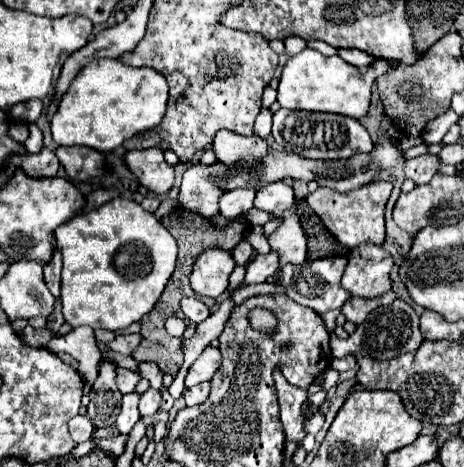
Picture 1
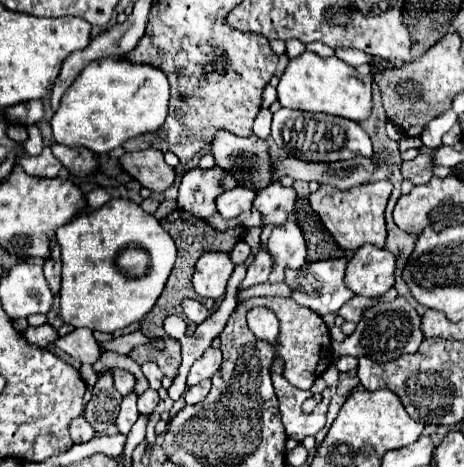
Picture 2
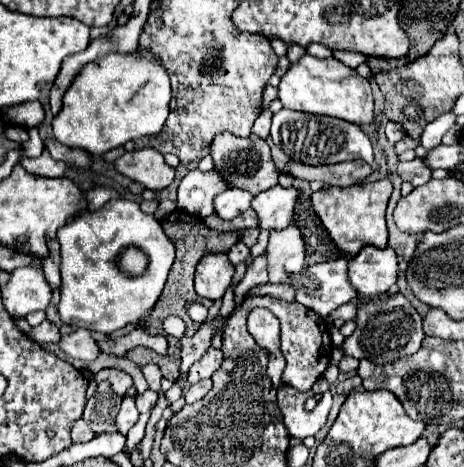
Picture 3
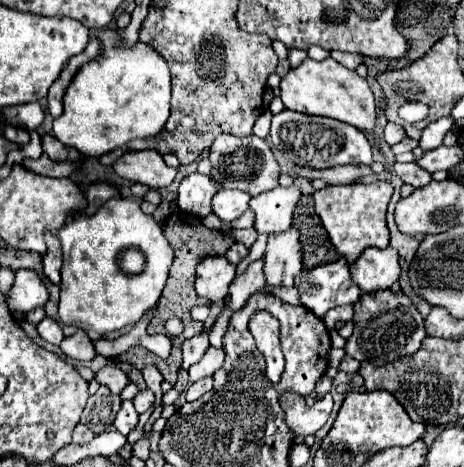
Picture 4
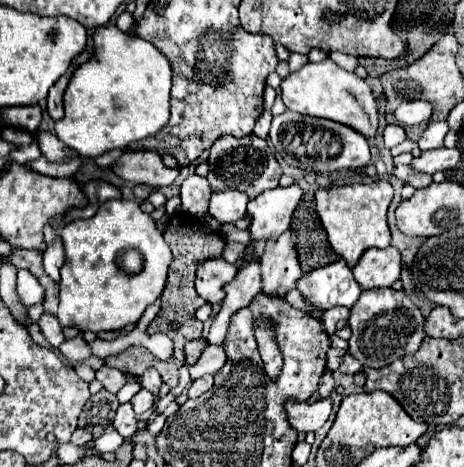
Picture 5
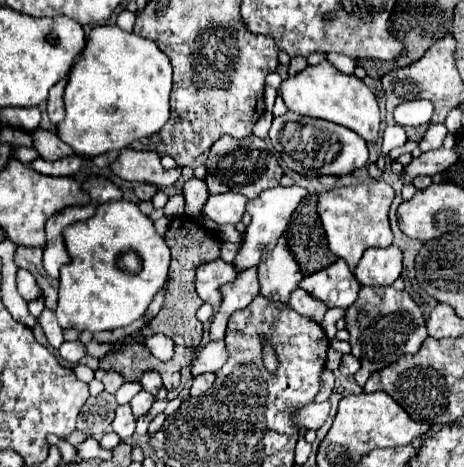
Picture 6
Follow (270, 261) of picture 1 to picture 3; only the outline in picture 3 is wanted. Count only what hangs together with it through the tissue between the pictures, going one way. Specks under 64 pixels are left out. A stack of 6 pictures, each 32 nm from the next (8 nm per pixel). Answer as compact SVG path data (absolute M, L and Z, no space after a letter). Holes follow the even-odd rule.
M262 254L262 256L254 258L254 260L248 264L244 278L234 286L234 304L240 306L240 304L246 300L246 296L248 296L248 292L250 292L252 288L262 286L262 284L266 284L266 282L268 282L266 256Z

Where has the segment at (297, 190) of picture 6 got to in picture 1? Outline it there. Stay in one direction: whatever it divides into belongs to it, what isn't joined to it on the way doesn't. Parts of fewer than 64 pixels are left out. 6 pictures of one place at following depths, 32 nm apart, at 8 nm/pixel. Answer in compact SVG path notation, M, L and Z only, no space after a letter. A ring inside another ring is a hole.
M272 182L256 192L254 208L272 214L274 220L284 220L286 210L294 206L294 190L282 182Z

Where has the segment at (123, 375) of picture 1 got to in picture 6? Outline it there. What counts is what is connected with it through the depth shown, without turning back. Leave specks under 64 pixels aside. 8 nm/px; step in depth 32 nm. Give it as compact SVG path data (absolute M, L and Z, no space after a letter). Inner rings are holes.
M96 370L96 380L100 380L104 384L104 390L110 394L114 394L124 384L124 378L112 370Z

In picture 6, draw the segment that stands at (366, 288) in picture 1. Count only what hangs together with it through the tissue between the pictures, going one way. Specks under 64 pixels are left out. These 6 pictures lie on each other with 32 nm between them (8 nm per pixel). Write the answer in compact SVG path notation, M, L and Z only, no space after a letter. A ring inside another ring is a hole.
M394 244L388 248L368 248L354 276L362 286L390 286L402 272L402 260L402 250Z

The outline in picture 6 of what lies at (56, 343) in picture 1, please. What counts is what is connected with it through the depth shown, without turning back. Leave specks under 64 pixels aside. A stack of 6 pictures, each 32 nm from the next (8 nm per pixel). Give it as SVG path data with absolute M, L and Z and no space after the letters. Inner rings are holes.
M76 340L76 342L64 342L64 344L58 348L58 354L60 354L62 360L66 360L66 362L70 362L70 364L76 364L76 362L80 362L80 360L86 356L84 346L82 346L78 340Z

